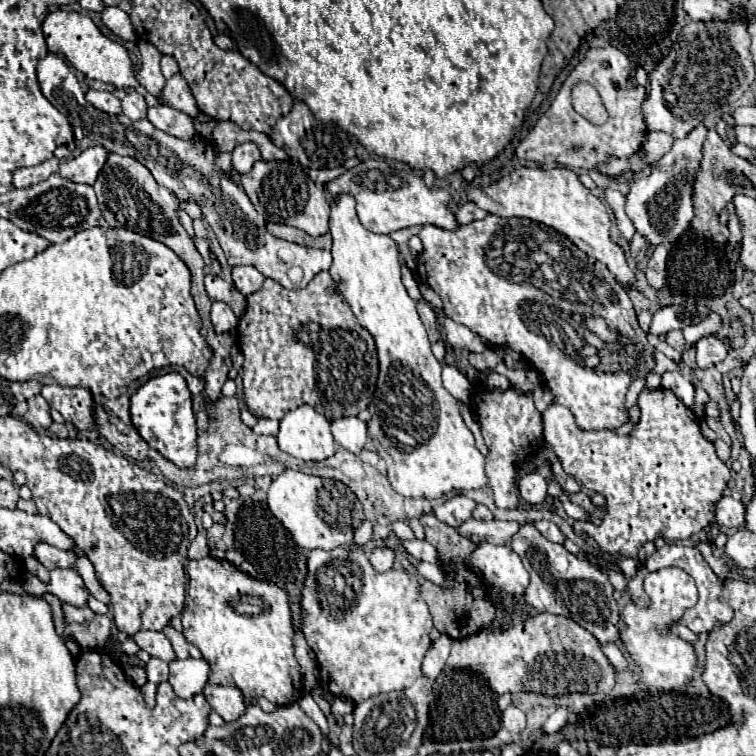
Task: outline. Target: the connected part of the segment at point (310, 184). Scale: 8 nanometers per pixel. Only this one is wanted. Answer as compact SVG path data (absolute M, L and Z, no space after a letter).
M258 161L254 163L250 175L242 175L242 187L250 197L252 205L270 223L284 223L306 231L312 237L328 233L330 203L322 187L318 187L308 173L290 161Z

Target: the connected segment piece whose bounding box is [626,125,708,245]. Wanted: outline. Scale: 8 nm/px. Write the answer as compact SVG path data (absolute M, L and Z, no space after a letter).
M700 125L686 139L676 139L672 151L650 167L650 175L644 173L630 183L630 191L626 195L626 213L634 221L638 233L642 233L650 245L674 245L674 239L678 239L678 235L682 235L682 231L686 231L690 225L694 217L692 185L702 161L702 143L706 133L708 129Z

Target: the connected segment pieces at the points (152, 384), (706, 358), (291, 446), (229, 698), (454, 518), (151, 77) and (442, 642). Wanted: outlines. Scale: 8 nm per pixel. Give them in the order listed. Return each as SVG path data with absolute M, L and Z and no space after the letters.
M164 373L148 379L130 397L130 419L140 437L168 461L180 469L190 469L196 463L196 417L192 411L192 395L186 379L180 373Z
M718 335L700 337L696 343L696 363L698 367L708 367L710 363L714 363L714 359L724 359L730 349L732 347L728 337L718 337Z
M310 405L286 413L276 439L282 451L302 461L324 461L336 451L330 421Z
M208 683L204 687L204 697L210 703L210 707L224 719L224 721L234 721L242 711L248 709L248 705L242 699L242 693L236 687L222 687Z
M454 495L446 503L434 507L434 515L450 527L458 527L458 525L462 525L464 521L468 521L472 517L474 509L476 509L474 499L464 497L464 495Z
M140 43L140 53L142 53L142 65L136 71L136 79L140 81L142 87L146 87L146 91L150 91L154 97L160 95L162 87L166 85L164 75L160 73L160 51L154 45L148 43Z
M440 635L440 639L436 639L432 643L432 647L428 649L428 653L422 661L422 675L426 675L432 681L440 675L440 671L444 669L446 659L448 659L450 645L452 645L452 639L448 635Z

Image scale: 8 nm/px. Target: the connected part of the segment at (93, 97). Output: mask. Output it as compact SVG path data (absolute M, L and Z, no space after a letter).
M90 89L86 93L86 101L92 103L98 111L104 111L108 115L118 115L120 113L120 99L114 97L112 93L108 93L108 91L94 91L94 89Z

